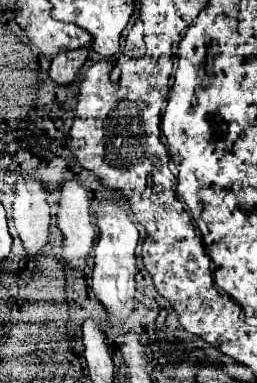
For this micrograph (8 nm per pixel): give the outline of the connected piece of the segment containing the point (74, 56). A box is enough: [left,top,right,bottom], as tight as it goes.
[50,48,88,84]

